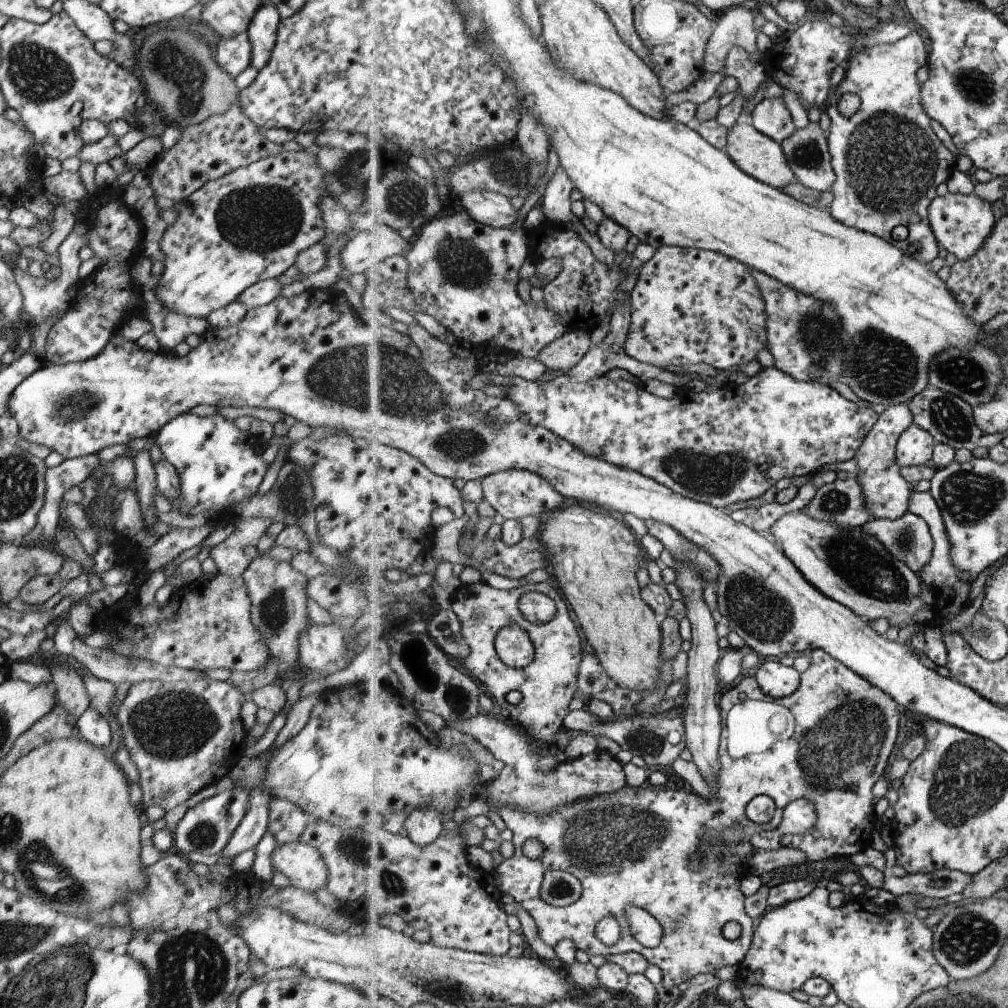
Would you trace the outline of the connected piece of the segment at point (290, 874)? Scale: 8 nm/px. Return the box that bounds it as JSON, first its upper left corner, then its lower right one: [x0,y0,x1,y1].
[270,843,326,893]

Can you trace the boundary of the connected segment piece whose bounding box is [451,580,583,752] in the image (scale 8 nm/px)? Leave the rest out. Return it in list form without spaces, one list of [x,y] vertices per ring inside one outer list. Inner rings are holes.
[[[480,580],[476,583],[461,584],[453,595],[451,606],[461,619],[462,635],[471,649],[470,655],[463,660],[464,666],[481,685],[485,684],[488,696],[493,694],[493,698],[499,704],[507,704],[511,712],[509,716],[514,724],[519,722],[533,736],[534,742],[542,740],[548,744],[549,751],[554,752],[556,750],[554,740],[559,732],[566,730],[564,720],[571,712],[571,702],[578,692],[580,664],[583,660],[578,624],[573,622],[573,617],[569,614],[572,607],[567,604],[567,599],[545,581],[528,583],[514,589],[499,589]],[[531,591],[549,595],[556,602],[558,613],[551,622],[533,624],[523,616],[519,601],[523,593]],[[509,625],[524,628],[535,645],[536,657],[527,668],[510,667],[503,662],[497,652],[495,639],[498,632]],[[511,690],[522,695],[522,699],[516,705],[507,702],[507,694]]]

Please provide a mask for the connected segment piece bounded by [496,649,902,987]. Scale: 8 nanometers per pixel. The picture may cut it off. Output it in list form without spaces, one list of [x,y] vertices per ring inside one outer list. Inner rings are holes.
[[[815,649],[808,655],[811,657],[812,663],[808,669],[802,673],[802,681],[800,687],[792,695],[777,700],[779,704],[782,704],[783,706],[789,708],[789,710],[791,710],[791,712],[793,712],[795,715],[795,734],[793,734],[791,738],[781,738],[779,742],[775,742],[775,744],[765,752],[751,753],[749,756],[744,756],[740,759],[734,759],[728,751],[728,730],[726,728],[726,722],[728,712],[735,705],[750,700],[765,700],[765,702],[767,702],[767,700],[769,700],[771,697],[769,695],[766,695],[761,690],[757,679],[753,676],[751,676],[751,678],[745,678],[742,676],[739,679],[738,684],[733,685],[728,689],[724,689],[724,691],[720,694],[719,704],[722,714],[722,723],[724,726],[724,728],[721,729],[721,740],[719,740],[719,761],[721,762],[722,769],[720,770],[717,786],[712,791],[711,797],[708,800],[706,798],[700,797],[693,791],[684,793],[682,790],[676,789],[661,790],[661,788],[651,788],[651,785],[649,784],[646,784],[643,787],[632,787],[631,785],[627,784],[620,791],[615,791],[614,793],[605,795],[595,795],[591,799],[575,801],[566,804],[564,807],[559,807],[556,811],[553,811],[552,813],[546,815],[536,816],[535,813],[518,811],[511,805],[503,805],[498,809],[499,815],[504,820],[507,828],[511,829],[514,832],[514,838],[512,839],[512,842],[515,846],[515,851],[512,857],[501,860],[498,863],[496,872],[500,878],[500,885],[497,889],[502,895],[512,896],[519,904],[523,906],[523,908],[525,908],[525,910],[527,910],[527,912],[529,912],[529,914],[531,914],[532,918],[536,922],[538,936],[545,944],[551,948],[555,948],[555,946],[557,946],[557,944],[559,944],[563,938],[569,938],[575,944],[575,948],[585,951],[589,956],[593,956],[593,954],[601,954],[601,956],[607,956],[616,955],[617,953],[628,953],[635,951],[643,954],[643,956],[645,956],[650,964],[655,964],[661,968],[663,972],[663,979],[661,981],[663,983],[663,986],[679,986],[681,982],[687,982],[688,980],[691,980],[693,976],[699,976],[699,974],[717,974],[717,970],[721,970],[723,966],[743,965],[745,957],[751,950],[757,927],[757,920],[755,920],[752,916],[749,916],[749,913],[746,911],[746,896],[744,895],[744,892],[740,888],[731,890],[730,888],[721,888],[719,886],[719,882],[721,882],[725,876],[728,876],[729,878],[729,875],[727,873],[717,874],[718,856],[716,855],[715,850],[706,850],[707,856],[705,856],[705,860],[703,860],[703,862],[705,862],[705,866],[701,868],[701,872],[691,872],[691,868],[689,868],[689,862],[691,862],[691,856],[697,852],[697,838],[699,838],[699,844],[702,845],[709,844],[710,842],[714,843],[715,840],[718,840],[721,837],[721,833],[727,827],[741,823],[744,827],[744,832],[747,832],[747,840],[751,840],[755,835],[763,830],[774,831],[777,829],[784,819],[784,810],[787,808],[787,806],[789,806],[789,804],[799,799],[807,799],[813,802],[813,804],[816,806],[818,816],[816,826],[813,828],[813,830],[811,830],[811,834],[789,834],[782,837],[782,843],[785,847],[804,850],[807,853],[808,860],[813,862],[816,860],[827,861],[828,859],[833,858],[855,856],[855,854],[859,854],[859,852],[865,852],[867,848],[872,848],[878,845],[877,829],[875,825],[878,817],[875,814],[875,810],[873,809],[875,808],[876,803],[873,787],[875,784],[877,784],[877,781],[883,776],[883,774],[887,772],[887,764],[889,764],[891,752],[895,750],[895,744],[897,744],[897,736],[899,736],[899,730],[901,730],[901,728],[899,728],[899,726],[901,726],[901,714],[899,714],[899,712],[901,712],[902,707],[891,695],[888,695],[884,690],[881,690],[881,688],[875,686],[874,684],[871,684],[871,682],[869,682],[869,680],[867,680],[865,677],[859,676],[859,674],[857,674],[853,669],[845,666],[845,664],[843,664],[840,660],[833,658],[833,655],[830,655],[823,649]],[[759,795],[769,795],[776,802],[776,813],[774,814],[773,820],[764,826],[754,823],[746,813],[747,805],[751,802],[751,800],[753,800],[755,797],[758,797]],[[532,838],[541,840],[546,848],[545,854],[537,860],[531,860],[530,858],[527,858],[527,856],[525,856],[525,853],[522,851],[522,846],[525,844],[525,841]],[[549,869],[561,869],[563,871],[569,871],[571,874],[579,877],[579,880],[581,880],[584,889],[582,890],[582,897],[579,898],[575,904],[572,904],[568,907],[556,907],[552,904],[549,904],[548,902],[545,902],[545,900],[541,898],[544,876]],[[629,905],[644,908],[645,910],[648,910],[653,916],[655,916],[657,920],[660,920],[660,923],[664,928],[664,933],[659,946],[656,946],[655,948],[643,946],[643,944],[641,944],[633,936],[633,934],[631,934],[626,913]],[[608,916],[614,916],[619,921],[619,924],[622,928],[619,940],[611,946],[607,946],[597,936],[596,933],[597,925],[605,917]],[[731,920],[738,922],[741,926],[741,935],[734,941],[727,940],[727,938],[723,936],[723,926],[725,926],[727,922],[731,922]]]

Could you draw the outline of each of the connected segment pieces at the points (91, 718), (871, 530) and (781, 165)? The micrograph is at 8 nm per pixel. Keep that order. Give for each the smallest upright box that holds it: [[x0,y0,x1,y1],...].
[[74,709,111,750],[859,511,935,574],[727,121,799,190]]

